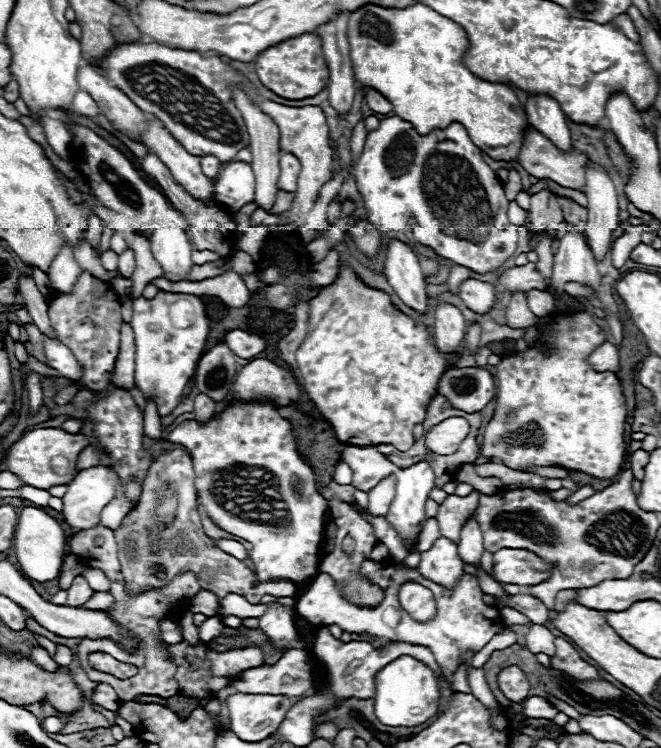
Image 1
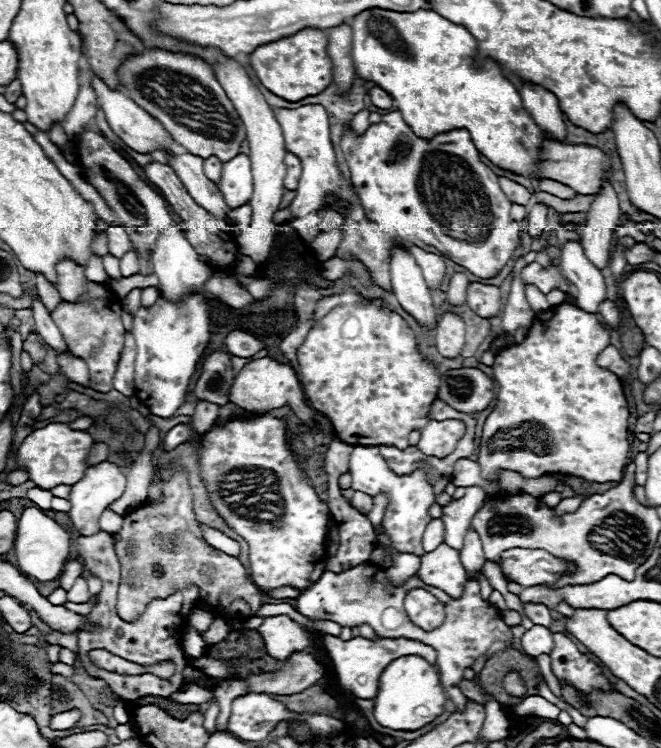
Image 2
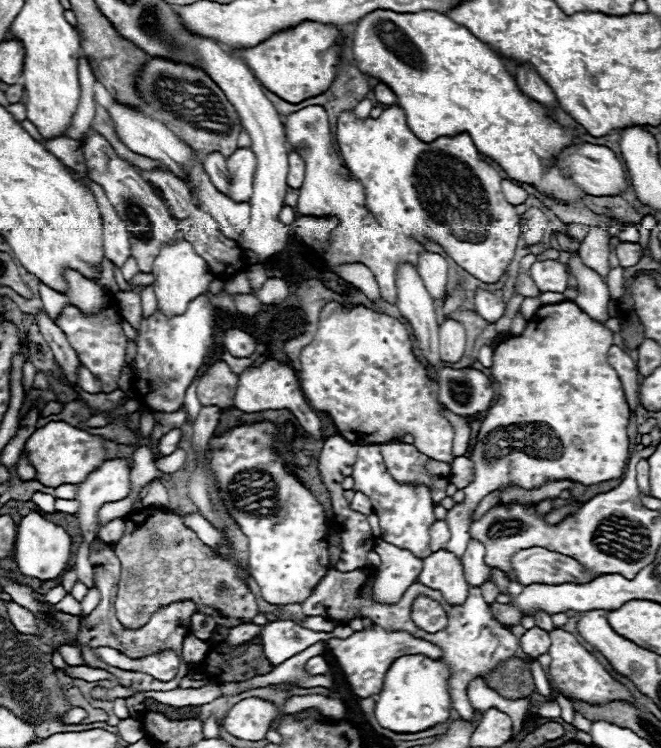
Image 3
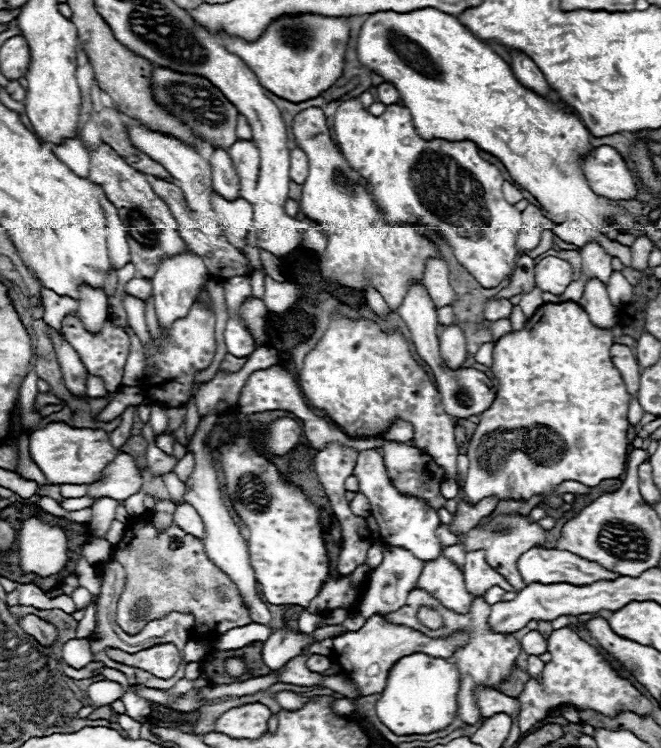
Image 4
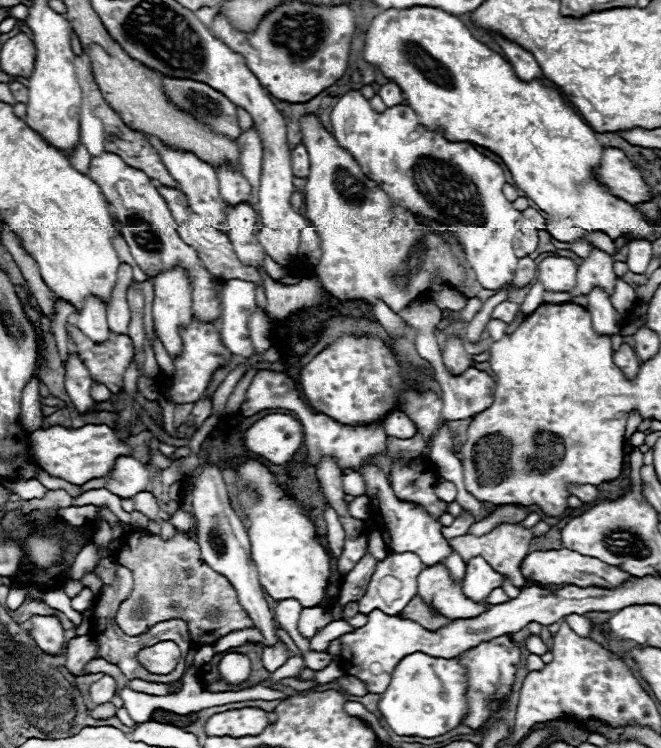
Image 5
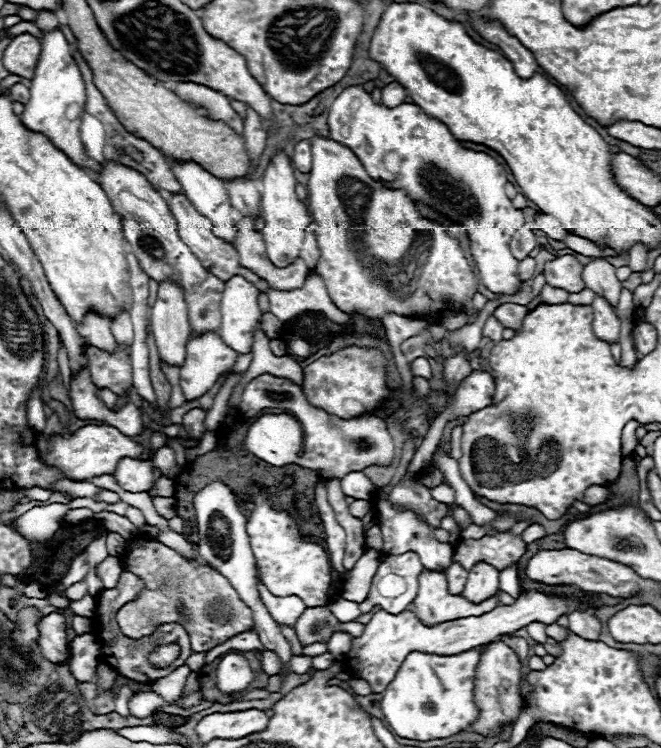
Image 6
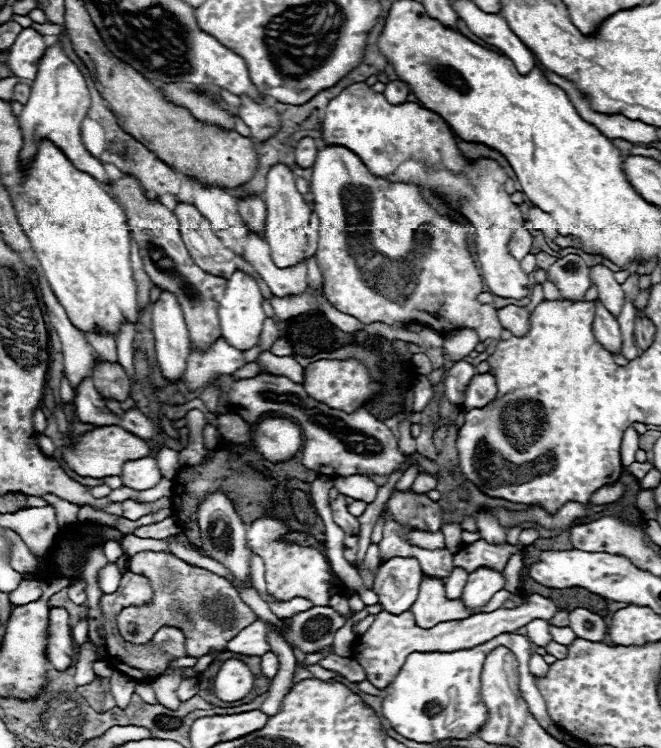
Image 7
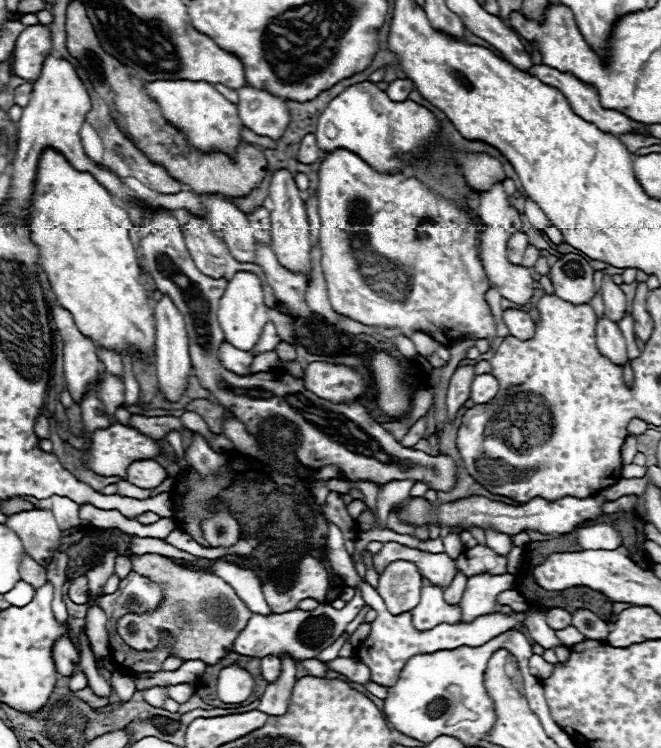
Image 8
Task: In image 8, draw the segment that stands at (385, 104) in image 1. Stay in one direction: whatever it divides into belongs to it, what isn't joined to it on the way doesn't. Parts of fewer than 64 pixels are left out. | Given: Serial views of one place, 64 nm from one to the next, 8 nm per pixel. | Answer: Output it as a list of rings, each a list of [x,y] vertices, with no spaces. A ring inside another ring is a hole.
[[[394,80],[394,82],[388,84],[386,94],[394,102],[404,102],[412,90],[414,90],[414,84],[410,80]]]

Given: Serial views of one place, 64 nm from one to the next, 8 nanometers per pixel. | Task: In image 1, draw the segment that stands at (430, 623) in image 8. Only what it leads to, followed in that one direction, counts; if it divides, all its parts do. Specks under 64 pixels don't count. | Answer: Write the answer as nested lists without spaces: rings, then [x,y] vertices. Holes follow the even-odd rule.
[[[440,536],[430,550],[422,552],[422,560],[418,564],[422,576],[432,582],[438,582],[446,588],[452,588],[462,576],[462,560],[458,556],[458,544]]]

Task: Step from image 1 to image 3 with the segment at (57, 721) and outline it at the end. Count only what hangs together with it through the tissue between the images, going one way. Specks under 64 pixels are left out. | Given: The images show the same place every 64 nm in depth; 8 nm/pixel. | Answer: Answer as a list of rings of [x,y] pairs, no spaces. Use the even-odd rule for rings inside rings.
[[[72,708],[64,716],[60,716],[60,720],[64,724],[80,724],[84,718],[86,718],[86,710],[82,710],[82,708]]]

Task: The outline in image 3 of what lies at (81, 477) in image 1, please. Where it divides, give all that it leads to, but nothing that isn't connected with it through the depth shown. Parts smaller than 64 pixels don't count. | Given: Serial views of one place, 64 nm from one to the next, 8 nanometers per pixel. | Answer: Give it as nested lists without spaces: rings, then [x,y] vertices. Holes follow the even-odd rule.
[[[106,460],[84,484],[78,484],[80,502],[74,514],[80,526],[80,534],[86,542],[98,536],[98,510],[106,502],[116,502],[126,498],[130,492],[130,466],[124,460]]]

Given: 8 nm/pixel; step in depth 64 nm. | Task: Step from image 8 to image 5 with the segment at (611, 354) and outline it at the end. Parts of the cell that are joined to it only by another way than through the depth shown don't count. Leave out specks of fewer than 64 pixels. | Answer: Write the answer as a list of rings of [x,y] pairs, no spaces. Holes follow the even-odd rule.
[[[592,288],[592,292],[586,294],[588,304],[584,306],[592,316],[592,326],[598,334],[618,334],[622,328],[622,318],[616,312],[616,308],[610,302],[610,296],[602,288]]]

